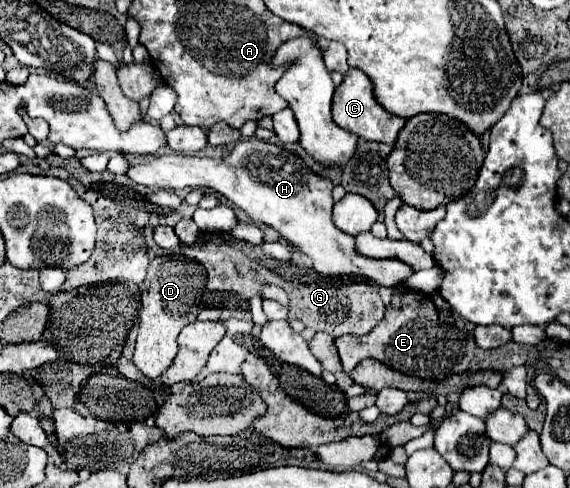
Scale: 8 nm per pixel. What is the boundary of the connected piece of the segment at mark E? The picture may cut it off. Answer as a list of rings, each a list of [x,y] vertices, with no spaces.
[[[381,287],[381,299],[387,311],[385,311],[385,319],[371,333],[361,337],[341,335],[335,339],[335,347],[339,351],[345,373],[351,373],[353,367],[357,367],[367,357],[377,359],[399,373],[413,375],[425,381],[441,381],[453,373],[467,373],[467,371],[475,373],[475,371],[499,369],[499,363],[503,363],[503,347],[481,351],[473,343],[471,329],[463,325],[455,325],[453,321],[441,319],[433,301],[423,293],[405,289],[401,309],[393,309],[391,297],[395,295],[395,291],[397,289],[393,287]]]

